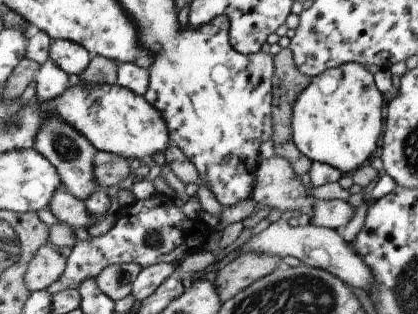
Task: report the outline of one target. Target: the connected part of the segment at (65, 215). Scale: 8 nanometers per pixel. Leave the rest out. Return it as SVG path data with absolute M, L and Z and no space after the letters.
M57 191L49 210L57 219L75 229L81 227L87 229L96 222L96 219L89 214L85 201L79 200L71 193Z

